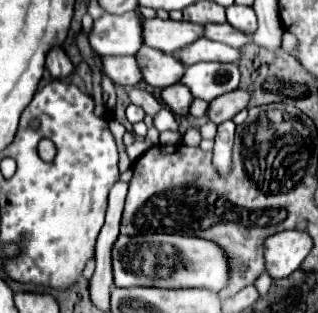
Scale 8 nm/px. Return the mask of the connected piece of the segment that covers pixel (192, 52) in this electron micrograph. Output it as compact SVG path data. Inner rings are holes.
M201 38L175 54L185 66L203 62L203 60L213 60L213 62L237 62L239 60L239 50L219 44L219 42L209 42L207 38Z

